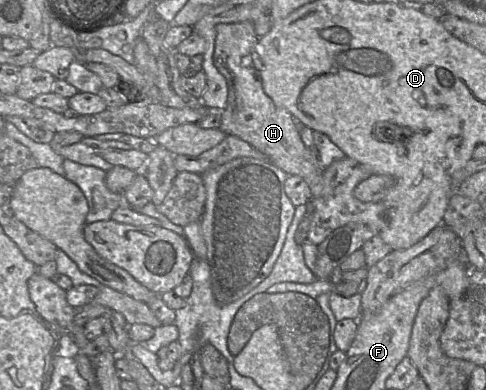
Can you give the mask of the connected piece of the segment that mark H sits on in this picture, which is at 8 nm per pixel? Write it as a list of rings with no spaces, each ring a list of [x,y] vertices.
[[[250,21],[221,23],[216,26],[213,63],[228,85],[227,105],[221,111],[219,129],[226,135],[234,135],[248,142],[288,176],[300,176],[308,184],[312,199],[306,204],[307,212],[299,223],[294,238],[296,243],[302,246],[307,241],[312,220],[312,200],[320,195],[323,188],[324,169],[318,156],[304,145],[297,122],[290,112],[276,106],[264,92],[260,74],[252,58],[258,40],[254,25]]]

